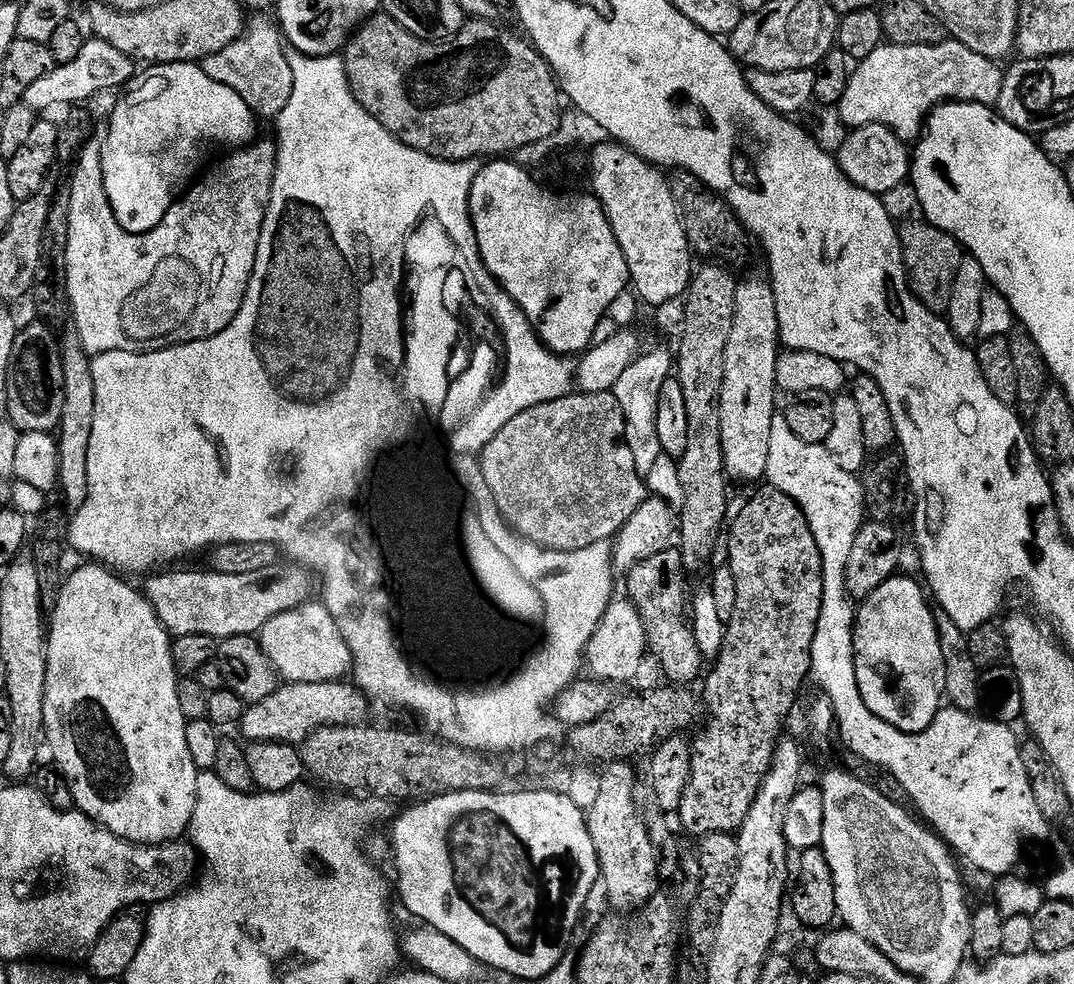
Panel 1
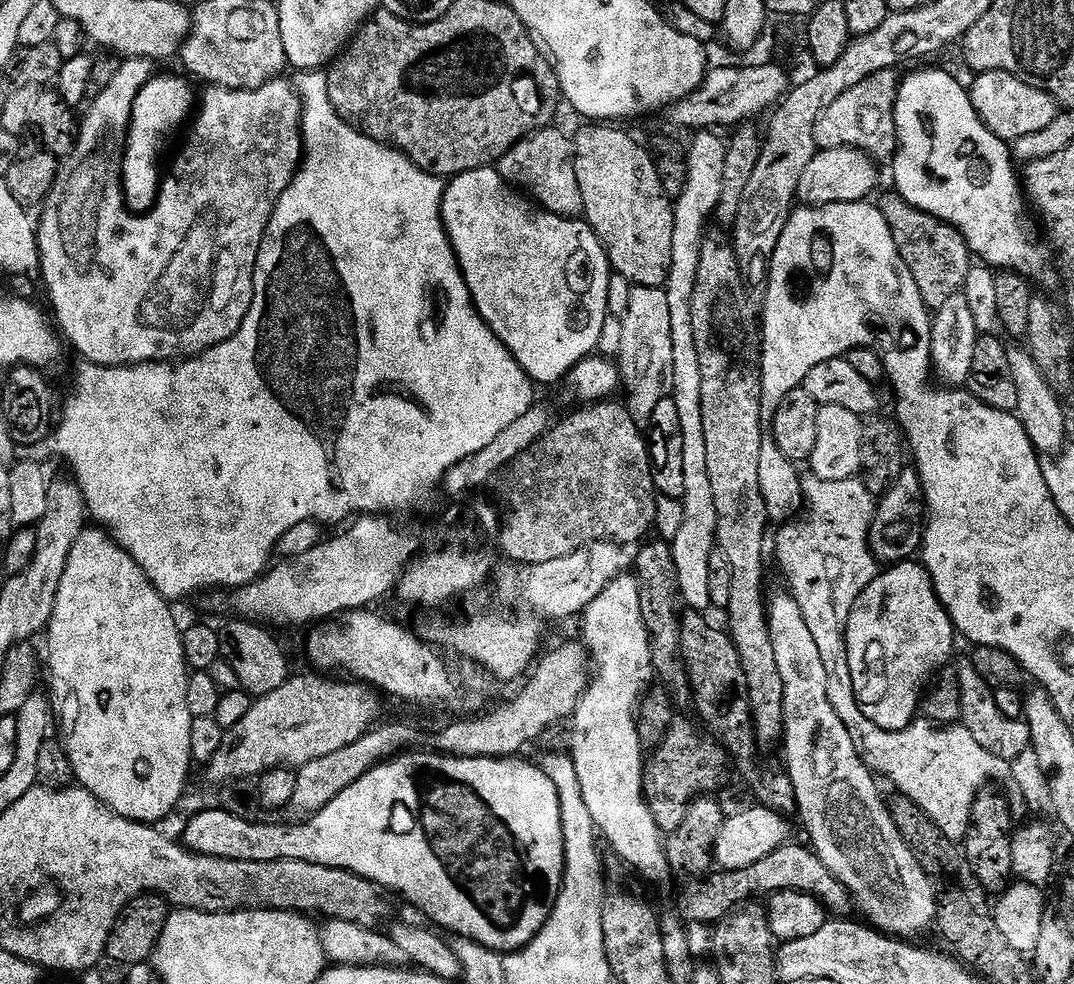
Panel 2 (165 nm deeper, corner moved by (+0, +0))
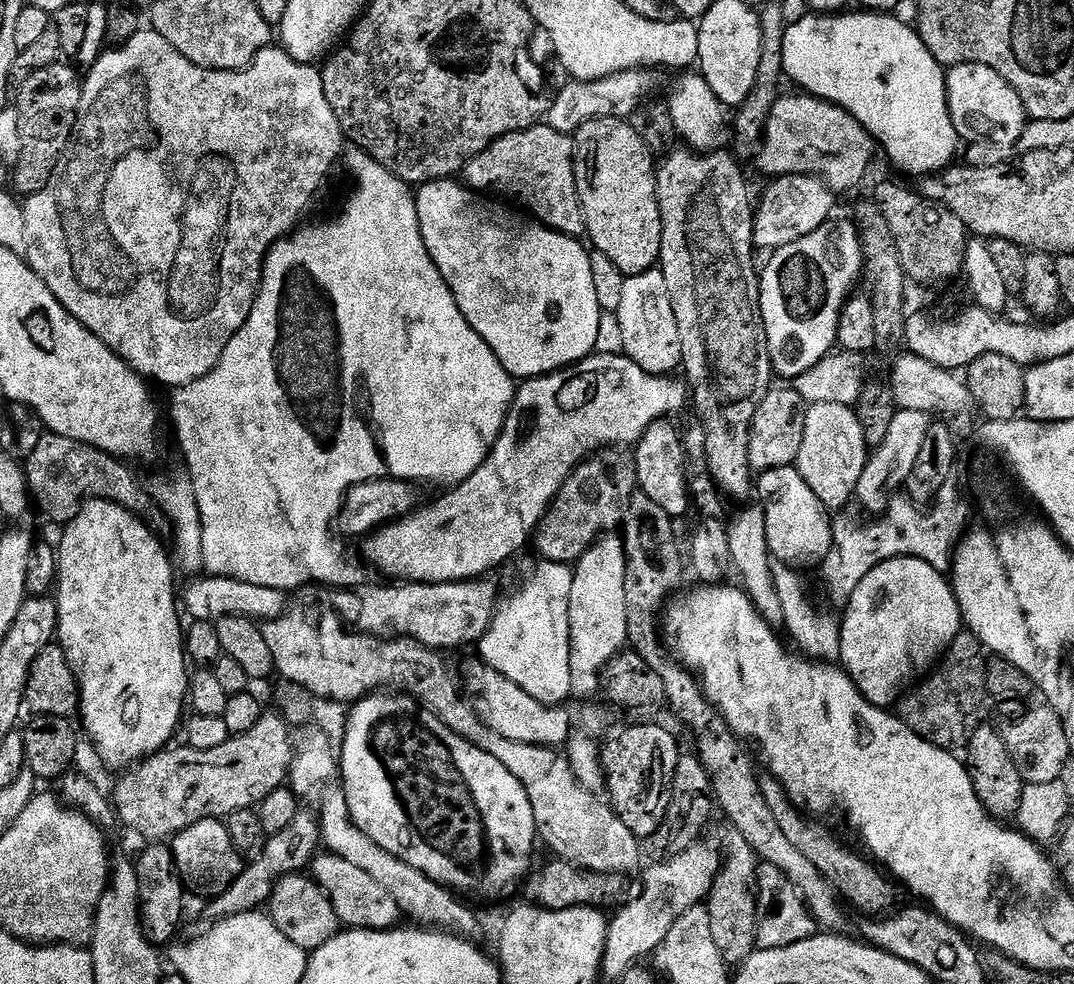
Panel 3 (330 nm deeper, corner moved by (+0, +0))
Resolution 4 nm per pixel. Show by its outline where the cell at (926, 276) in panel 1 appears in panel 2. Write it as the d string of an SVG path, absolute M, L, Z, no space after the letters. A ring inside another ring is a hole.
M889 190L878 200L878 207L890 226L890 234L894 234L898 254L902 254L906 266L910 266L910 274L914 274L914 282L918 282L922 302L935 310L945 305L951 295L960 294L974 265L974 257L957 228L910 206L910 202L903 200L895 190Z

